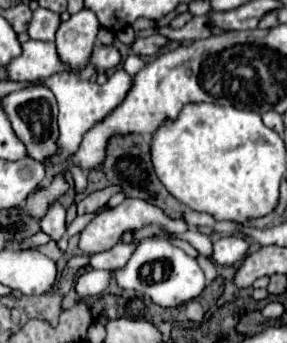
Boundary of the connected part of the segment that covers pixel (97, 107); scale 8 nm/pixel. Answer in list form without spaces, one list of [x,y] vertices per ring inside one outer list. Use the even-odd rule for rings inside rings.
[[[116,68],[114,74],[110,74],[110,78],[106,80],[106,84],[98,86],[96,82],[82,82],[78,80],[76,74],[70,74],[70,72],[60,72],[60,74],[54,74],[50,76],[48,80],[38,80],[36,84],[46,84],[56,100],[58,100],[58,108],[60,108],[60,114],[58,114],[58,126],[60,126],[60,148],[62,148],[62,154],[58,158],[54,158],[52,162],[48,164],[58,164],[58,162],[64,162],[68,156],[72,156],[78,148],[80,148],[80,142],[84,138],[84,134],[96,124],[96,122],[102,122],[104,118],[108,118],[108,114],[112,114],[112,110],[116,110],[116,106],[120,106],[120,102],[124,102],[124,98],[128,96],[128,90],[132,88],[132,76],[128,72],[124,72],[124,68]]]

